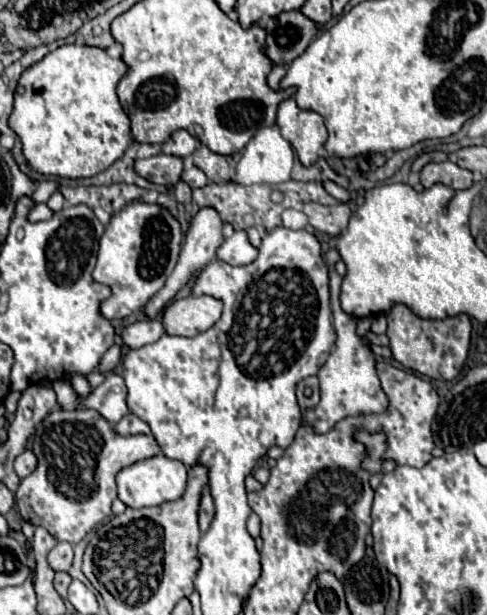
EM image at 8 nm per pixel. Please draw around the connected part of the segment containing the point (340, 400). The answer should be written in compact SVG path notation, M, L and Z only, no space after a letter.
M331 248L326 253L325 260L331 266L331 288L333 288L331 308L333 308L333 326L335 326L335 332L337 332L337 342L335 342L335 350L329 354L327 362L317 372L319 382L321 382L321 402L319 402L317 408L305 412L305 416L303 416L303 424L313 426L315 432L319 432L319 434L331 430L345 416L355 416L355 414L361 414L361 412L383 412L387 408L387 396L381 390L379 378L375 374L373 352L357 336L357 332L355 332L357 320L353 316L345 314L339 306L339 300L337 300L337 292L339 292L339 286L341 286L341 276L335 274L335 270L333 270L335 262L339 260L337 250Z

